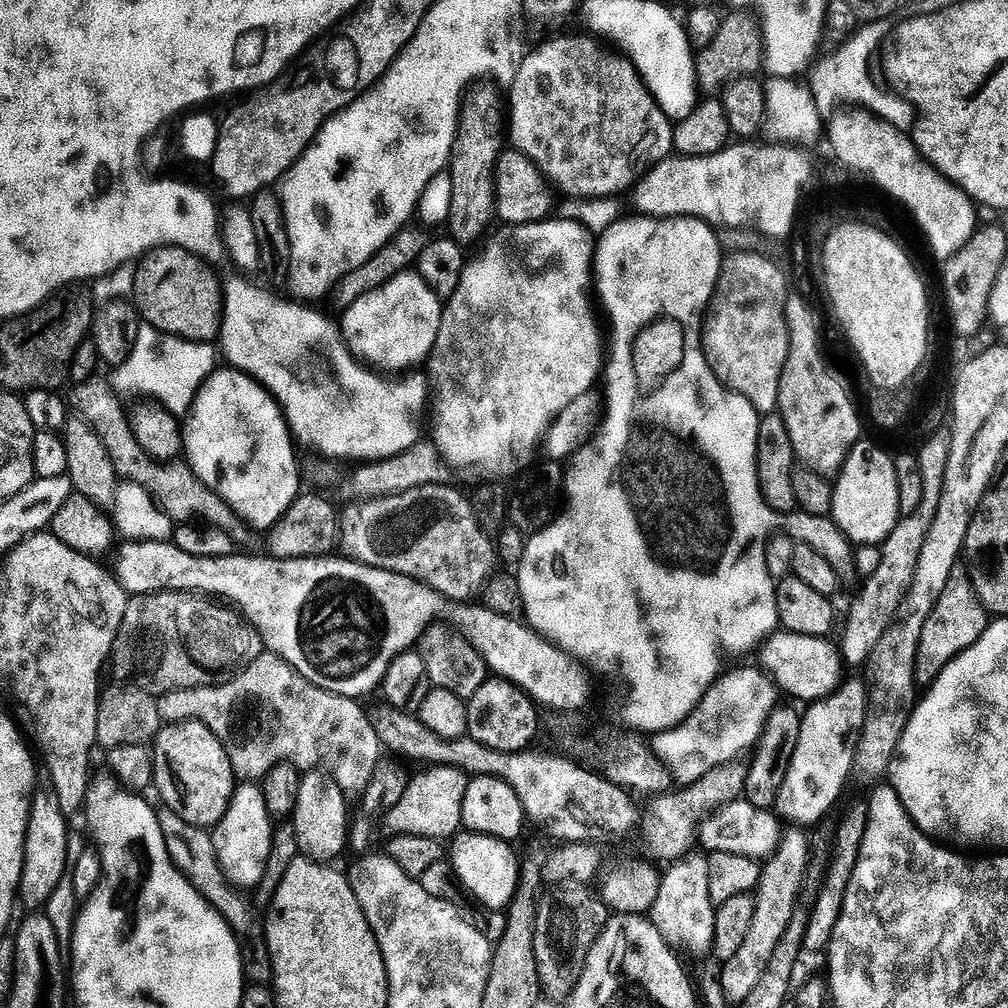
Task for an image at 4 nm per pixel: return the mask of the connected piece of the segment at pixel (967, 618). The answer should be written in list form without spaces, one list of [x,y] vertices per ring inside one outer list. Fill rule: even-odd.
[[[953,571],[952,576],[946,582],[946,590],[936,600],[934,610],[930,618],[926,618],[926,626],[922,626],[922,638],[918,642],[918,654],[916,655],[916,682],[920,686],[931,685],[936,675],[950,663],[958,654],[962,654],[982,634],[990,623],[990,615],[982,602],[976,596],[976,592],[969,579],[967,571]]]

